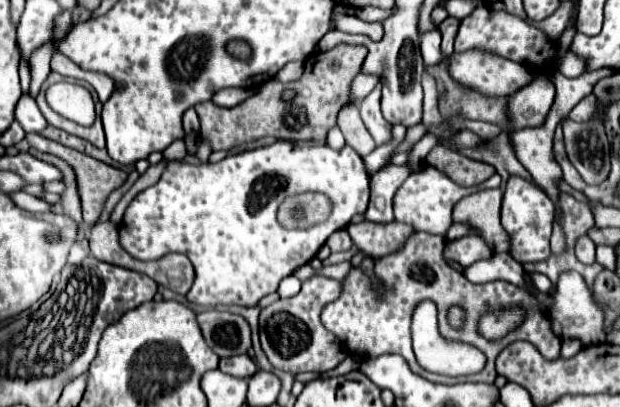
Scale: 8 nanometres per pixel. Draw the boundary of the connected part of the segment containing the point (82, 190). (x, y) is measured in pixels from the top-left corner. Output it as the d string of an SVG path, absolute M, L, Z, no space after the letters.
M27 134L25 138L27 138L27 142L31 144L31 148L35 148L35 150L39 150L39 152L53 154L53 156L65 160L65 162L73 168L73 172L75 172L75 180L77 180L79 198L81 198L83 220L85 220L89 226L93 226L93 224L97 222L101 210L103 210L103 204L105 204L107 196L127 180L127 172L123 172L123 170L119 170L119 168L113 168L113 166L109 166L109 164L105 164L105 162L99 162L99 160L95 160L95 158L91 158L91 156L85 156L85 154L73 150L73 148L65 148L65 146L53 142L53 140L43 138L41 134Z

